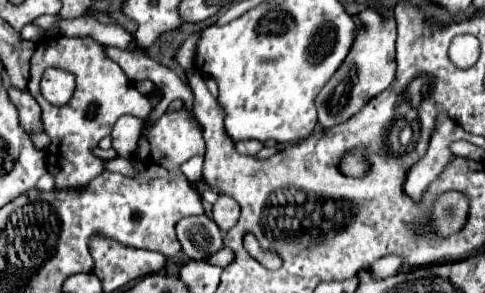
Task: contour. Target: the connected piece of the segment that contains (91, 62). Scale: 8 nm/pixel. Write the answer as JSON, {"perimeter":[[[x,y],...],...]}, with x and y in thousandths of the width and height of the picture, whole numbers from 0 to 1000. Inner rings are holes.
{"perimeter":[[[107,126],[91,133],[74,154],[74,181],[62,208],[62,276],[58,311],[87,365],[87,427],[95,461],[103,468],[103,495],[95,509],[99,590],[111,604],[115,645],[169,645],[194,604],[219,584],[214,543],[198,536],[190,509],[202,502],[202,481],[227,461],[235,420],[252,392],[305,399],[313,379],[313,352],[301,324],[293,324],[272,276],[256,256],[256,242],[214,188],[210,154],[186,126]],[[95,235],[128,235],[157,263],[157,304],[144,345],[128,365],[103,358],[82,317],[82,270]]]}

